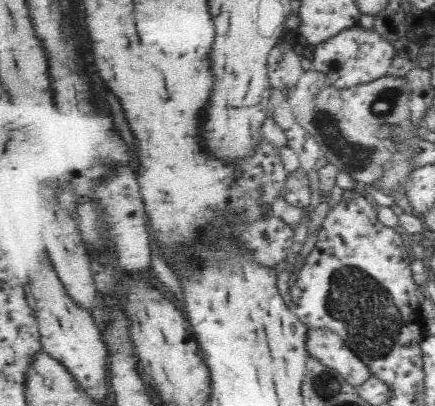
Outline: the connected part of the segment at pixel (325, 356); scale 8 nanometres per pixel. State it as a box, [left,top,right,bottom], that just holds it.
[304,328,372,386]

